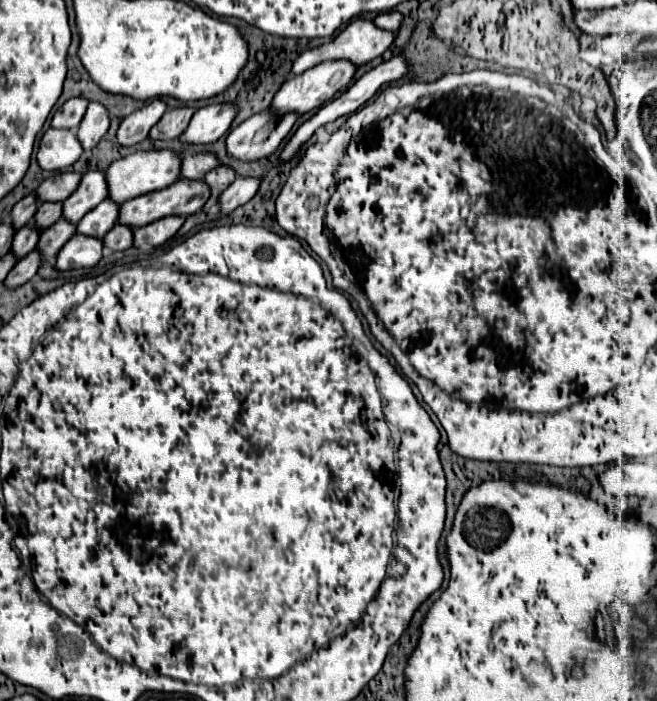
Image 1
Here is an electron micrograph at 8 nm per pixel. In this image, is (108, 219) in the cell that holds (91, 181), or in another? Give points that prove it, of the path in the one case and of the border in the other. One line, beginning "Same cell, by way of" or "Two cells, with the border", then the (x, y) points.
Two cells, with the border (76, 224), (89, 211), (91, 211), (91, 209), (97, 208), (97, 205), (100, 205), (101, 201), (107, 199)

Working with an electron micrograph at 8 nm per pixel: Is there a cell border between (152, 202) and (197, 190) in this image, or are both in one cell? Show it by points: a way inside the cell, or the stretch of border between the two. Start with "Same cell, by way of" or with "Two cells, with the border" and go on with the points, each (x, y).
Same cell, by way of (163, 197)

